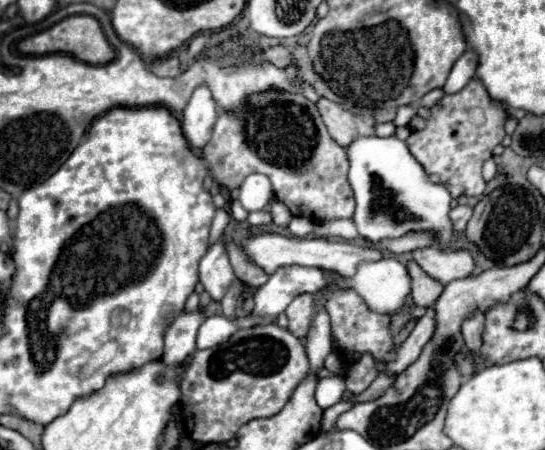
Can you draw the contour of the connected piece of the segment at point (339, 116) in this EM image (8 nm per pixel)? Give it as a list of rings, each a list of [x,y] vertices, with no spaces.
[[[319,98],[317,110],[319,110],[331,138],[341,146],[349,146],[357,136],[373,134],[373,120],[369,122],[369,120],[355,116],[351,110],[347,110],[339,102],[333,102],[329,98]]]

